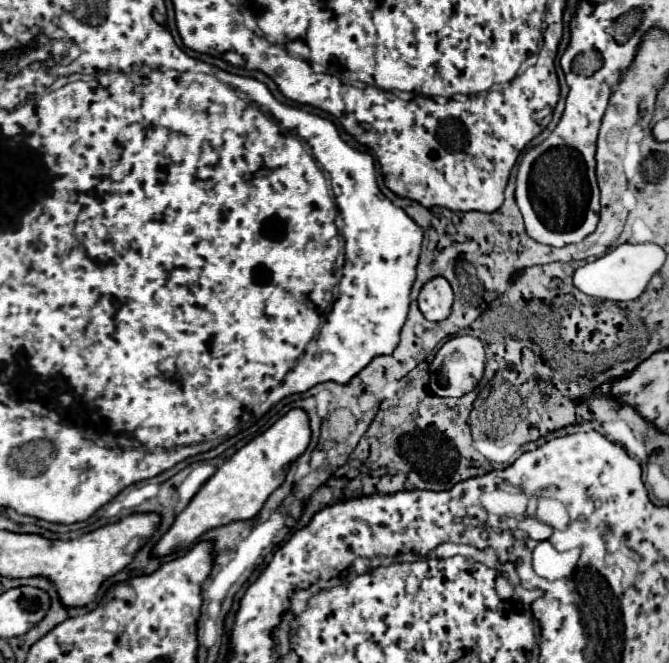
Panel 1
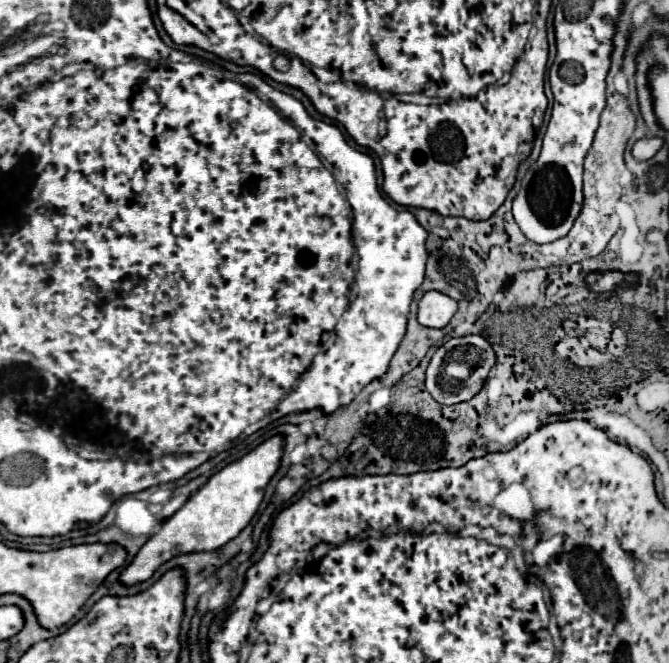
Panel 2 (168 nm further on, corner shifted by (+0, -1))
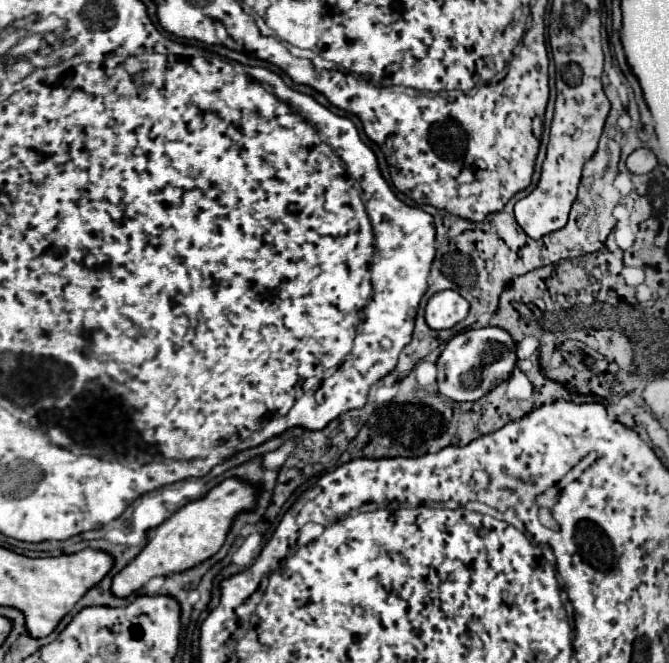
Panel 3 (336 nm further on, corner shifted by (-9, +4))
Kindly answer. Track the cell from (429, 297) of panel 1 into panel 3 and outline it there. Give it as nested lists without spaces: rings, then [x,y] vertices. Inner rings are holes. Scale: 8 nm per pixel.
[[[439,291],[429,299],[425,307],[427,325],[435,331],[451,329],[455,323],[463,321],[467,313],[469,301],[463,299],[457,291]]]

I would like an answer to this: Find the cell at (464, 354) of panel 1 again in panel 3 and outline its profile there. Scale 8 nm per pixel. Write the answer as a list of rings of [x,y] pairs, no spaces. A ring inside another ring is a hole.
[[[483,327],[455,335],[437,359],[439,393],[453,401],[477,401],[511,377],[517,363],[515,343],[505,329]]]

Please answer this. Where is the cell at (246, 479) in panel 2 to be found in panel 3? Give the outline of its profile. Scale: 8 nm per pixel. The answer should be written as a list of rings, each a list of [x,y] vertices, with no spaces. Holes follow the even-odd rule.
[[[227,479],[221,485],[213,487],[201,501],[191,501],[181,509],[177,509],[151,533],[141,553],[123,571],[115,575],[111,583],[111,593],[119,599],[125,599],[133,591],[141,589],[153,577],[167,577],[173,573],[181,573],[207,561],[225,543],[227,531],[235,515],[255,507],[255,497],[257,489],[253,489],[251,485],[243,483],[241,479]]]

